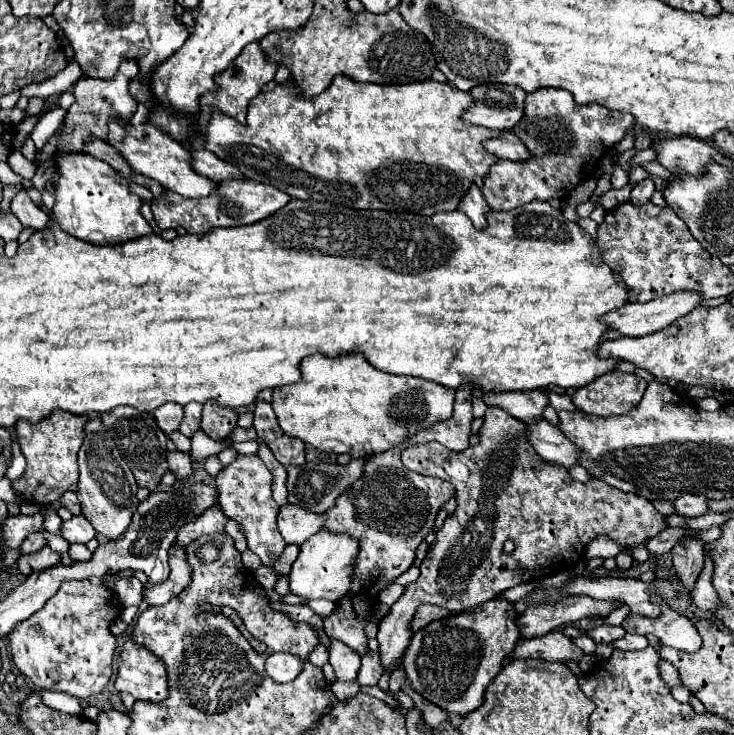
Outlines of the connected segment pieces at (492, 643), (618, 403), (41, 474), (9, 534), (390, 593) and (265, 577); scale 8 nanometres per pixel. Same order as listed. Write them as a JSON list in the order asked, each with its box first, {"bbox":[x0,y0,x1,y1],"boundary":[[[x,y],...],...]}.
[{"bbox":[402,599,520,715],"boundary":[[[490,599],[474,613],[462,613],[432,621],[416,631],[402,659],[406,677],[416,693],[452,715],[468,715],[484,701],[486,687],[504,667],[504,659],[512,657],[512,649],[520,639],[516,629],[516,611],[504,599]]]},{"bbox":[572,371,648,415],"boundary":[[[612,371],[600,379],[596,379],[592,385],[586,385],[584,389],[576,389],[572,395],[572,403],[578,411],[592,413],[592,415],[620,415],[634,409],[648,387],[648,381],[630,375]]]},{"bbox":[12,411,88,505],"boundary":[[[64,411],[52,413],[52,417],[46,417],[44,421],[38,421],[34,425],[30,425],[30,421],[16,423],[16,437],[18,437],[22,455],[26,457],[26,473],[18,481],[14,481],[12,487],[26,501],[46,505],[56,501],[64,491],[76,491],[78,487],[76,453],[84,441],[86,423],[88,423],[88,417],[80,417]]]},{"bbox":[4,513,44,549],"boundary":[[[42,513],[14,515],[14,517],[10,515],[8,521],[4,521],[4,543],[8,547],[16,549],[34,531],[44,531],[44,517],[42,517]]]},{"bbox":[380,583,404,607],"boundary":[[[392,583],[392,585],[388,585],[386,589],[382,589],[380,603],[384,603],[384,605],[390,607],[390,605],[394,605],[402,595],[404,595],[404,587],[398,585],[398,583]]]},{"bbox":[254,565,278,589],"boundary":[[[260,565],[260,567],[254,571],[254,575],[256,575],[256,579],[258,579],[258,583],[260,583],[262,587],[274,589],[274,583],[276,583],[276,577],[278,577],[278,575],[276,575],[270,567]]]}]

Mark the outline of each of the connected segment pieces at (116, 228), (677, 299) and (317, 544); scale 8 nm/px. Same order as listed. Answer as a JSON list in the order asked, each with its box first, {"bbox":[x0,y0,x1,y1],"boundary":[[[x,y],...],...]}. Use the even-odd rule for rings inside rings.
[{"bbox":[54,153,154,245],"boundary":[[[72,153],[56,155],[56,167],[60,179],[56,183],[54,215],[66,233],[94,245],[120,245],[154,233],[140,213],[142,199],[128,189],[126,179],[108,163],[88,153]]]},{"bbox":[604,291,700,337],"boundary":[[[680,291],[668,297],[658,297],[648,303],[628,303],[604,315],[604,321],[622,335],[642,337],[672,325],[700,305],[700,293]]]},{"bbox":[288,531,356,601],"boundary":[[[320,531],[316,535],[312,535],[302,547],[300,547],[300,555],[292,565],[292,571],[288,575],[288,585],[290,585],[290,593],[298,595],[302,599],[330,599],[330,601],[338,601],[340,597],[346,595],[348,591],[348,581],[352,575],[352,565],[356,559],[356,539],[352,537],[344,537],[342,533],[328,533],[328,531]]]}]

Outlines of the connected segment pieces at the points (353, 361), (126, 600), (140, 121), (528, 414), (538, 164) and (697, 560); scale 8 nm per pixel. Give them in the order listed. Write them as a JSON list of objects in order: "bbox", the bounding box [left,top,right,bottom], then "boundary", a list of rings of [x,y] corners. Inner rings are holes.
[{"bbox":[272,353,454,457],"boundary":[[[362,353],[338,357],[312,355],[300,365],[302,381],[276,387],[272,405],[280,427],[320,451],[370,457],[392,449],[416,431],[452,417],[454,389],[418,379],[388,375],[368,363]]]},{"bbox":[116,577,144,607],"boundary":[[[120,577],[116,581],[116,597],[122,603],[122,607],[140,605],[142,591],[144,591],[144,585],[136,577]]]},{"bbox":[108,105,216,199],"boundary":[[[138,105],[138,111],[128,119],[124,127],[118,125],[118,121],[112,121],[110,133],[108,133],[108,143],[118,149],[128,163],[132,163],[132,169],[140,171],[146,177],[156,179],[158,183],[164,185],[164,189],[170,189],[182,197],[190,199],[200,199],[200,197],[210,197],[216,191],[216,183],[208,181],[208,177],[202,177],[194,171],[192,167],[192,155],[186,147],[182,147],[178,141],[168,137],[164,131],[158,131],[150,121],[148,121],[148,107]]]},{"bbox":[486,389,548,423],"boundary":[[[544,389],[524,393],[492,393],[486,405],[506,409],[512,417],[524,423],[536,423],[542,419],[542,411],[548,405],[548,393]]]},{"bbox":[482,89,634,211],"boundary":[[[536,89],[528,93],[524,117],[512,127],[512,133],[524,141],[532,159],[518,163],[500,159],[490,167],[482,187],[488,205],[494,211],[510,211],[532,201],[568,197],[580,181],[594,175],[602,155],[612,149],[634,123],[630,113],[612,111],[598,103],[576,105],[564,89]],[[538,119],[556,119],[556,123],[538,123]]]},{"bbox":[672,539,704,591],"boundary":[[[700,539],[680,541],[672,547],[672,557],[678,583],[692,591],[704,567],[704,543]]]}]

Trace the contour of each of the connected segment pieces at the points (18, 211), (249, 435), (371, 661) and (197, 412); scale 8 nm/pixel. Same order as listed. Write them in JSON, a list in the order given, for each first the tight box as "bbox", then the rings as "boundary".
[{"bbox":[10,191,48,231],"boundary":[[[20,191],[10,205],[12,213],[18,217],[18,221],[22,223],[22,227],[32,227],[36,231],[44,229],[48,225],[48,215],[28,197],[26,191]]]},{"bbox":[229,426,257,442],"boundary":[[[236,426],[230,433],[229,439],[234,442],[244,442],[247,440],[257,439],[257,434],[253,427],[250,429],[243,429],[239,426]]]},{"bbox":[358,651,384,685],"boundary":[[[368,651],[364,657],[362,657],[362,667],[358,671],[358,683],[360,685],[376,685],[378,679],[382,677],[384,669],[378,661],[378,651]]]},{"bbox":[178,403,202,439],"boundary":[[[188,403],[184,407],[184,419],[182,419],[178,431],[192,439],[192,435],[202,429],[200,423],[202,423],[202,405],[200,403]]]}]

